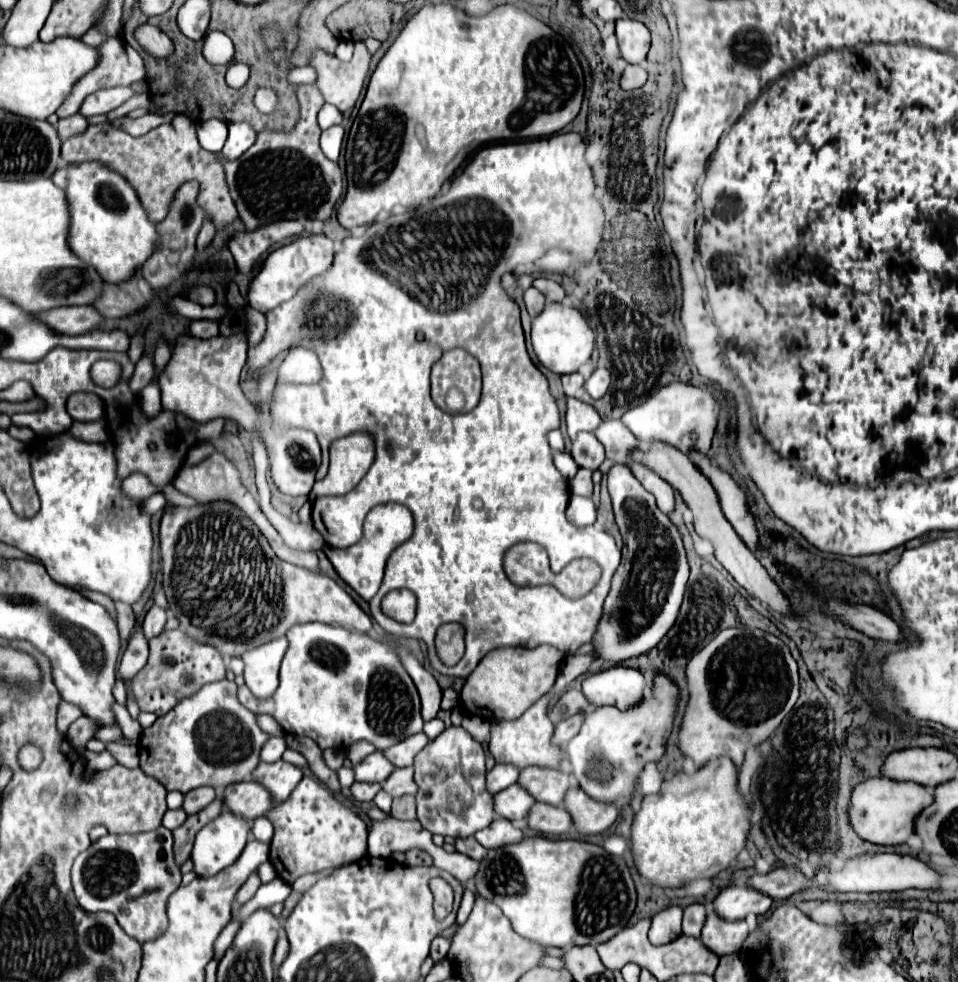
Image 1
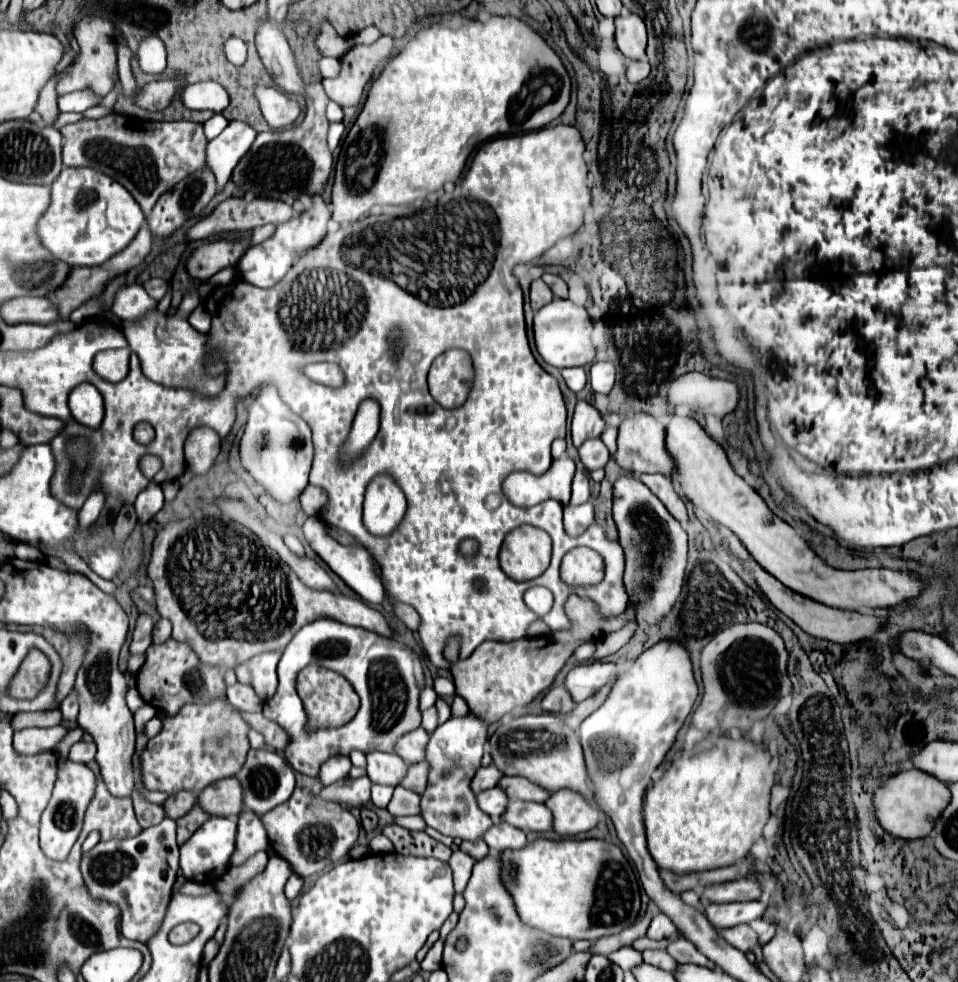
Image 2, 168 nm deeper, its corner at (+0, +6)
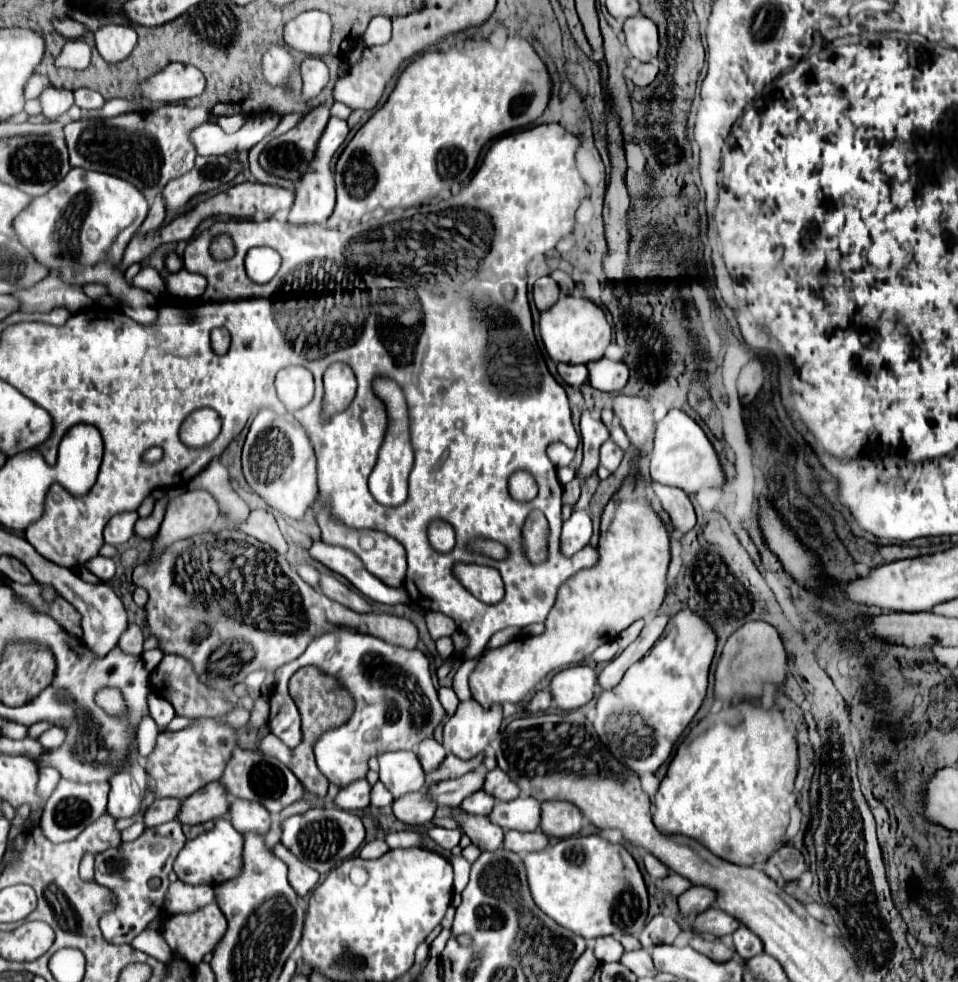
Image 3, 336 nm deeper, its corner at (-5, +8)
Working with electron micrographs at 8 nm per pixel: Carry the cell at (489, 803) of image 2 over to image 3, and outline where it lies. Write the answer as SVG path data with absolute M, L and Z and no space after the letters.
M477 791L477 795L471 795L469 799L465 799L461 803L461 807L465 807L465 811L477 813L477 815L489 815L493 805L495 805L495 797L485 791Z

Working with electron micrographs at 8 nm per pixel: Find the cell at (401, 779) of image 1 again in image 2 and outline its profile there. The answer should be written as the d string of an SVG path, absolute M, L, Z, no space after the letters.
M422 761L418 765L410 765L410 769L402 781L402 787L422 795L426 789L426 783L428 783L428 761Z

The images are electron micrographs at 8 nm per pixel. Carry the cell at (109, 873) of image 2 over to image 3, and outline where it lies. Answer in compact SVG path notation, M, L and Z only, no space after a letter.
M169 821L149 827L135 841L121 843L119 847L107 849L95 857L95 881L109 887L119 899L115 911L101 917L101 931L109 943L131 943L155 917L159 917L169 889L169 873L173 871L173 863L183 845L185 835L181 831L181 823Z

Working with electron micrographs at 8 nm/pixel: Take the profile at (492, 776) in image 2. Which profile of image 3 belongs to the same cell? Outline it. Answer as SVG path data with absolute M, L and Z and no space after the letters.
M477 767L459 779L437 783L437 787L431 787L427 791L433 791L433 799L437 799L439 807L457 807L461 805L461 799L467 799L475 791L483 789L485 777L487 771L483 767Z

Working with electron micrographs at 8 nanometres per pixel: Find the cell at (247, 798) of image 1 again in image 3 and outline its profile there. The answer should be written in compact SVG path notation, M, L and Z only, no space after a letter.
M213 781L181 803L181 815L177 815L177 821L197 825L209 819L223 817L227 813L229 813L227 789L219 781Z

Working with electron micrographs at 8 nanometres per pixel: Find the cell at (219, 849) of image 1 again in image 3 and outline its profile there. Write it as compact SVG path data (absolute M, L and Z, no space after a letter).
M217 819L211 831L185 843L173 869L185 883L219 885L237 875L237 871L241 871L241 853L243 853L243 837L235 831L229 819Z

